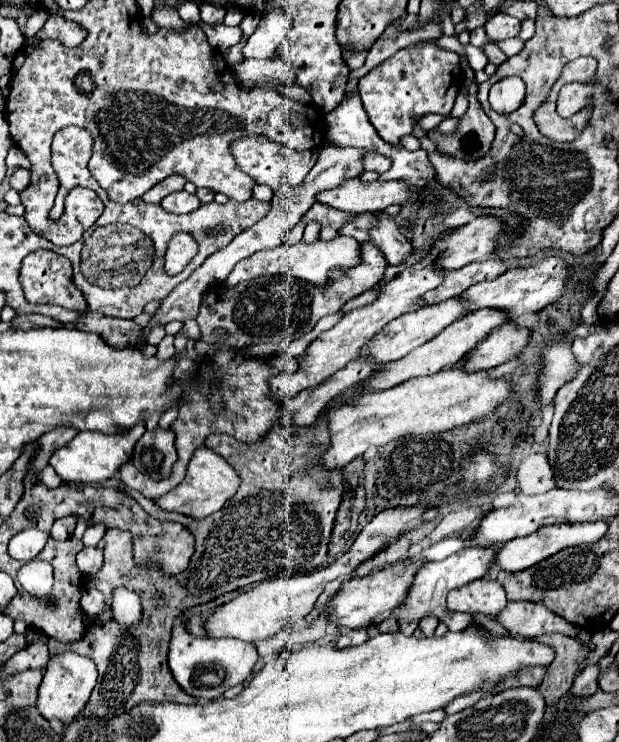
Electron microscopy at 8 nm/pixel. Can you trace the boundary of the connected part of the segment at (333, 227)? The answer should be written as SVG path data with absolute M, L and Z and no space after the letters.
M326 208L326 216L322 216L320 224L320 236L318 240L332 240L340 234L340 228L348 224L356 212L338 212L338 208Z

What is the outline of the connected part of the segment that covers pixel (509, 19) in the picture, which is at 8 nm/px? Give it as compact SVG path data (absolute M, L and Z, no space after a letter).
M498 12L498 16L494 16L494 20L488 20L484 24L486 36L492 38L494 42L518 36L518 30L520 30L520 20L506 12Z

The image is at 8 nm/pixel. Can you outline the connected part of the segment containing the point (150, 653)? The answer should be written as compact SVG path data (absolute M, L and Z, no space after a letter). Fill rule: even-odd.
M350 388L350 390L346 390L340 398L336 398L326 410L324 410L324 414L320 414L318 416L318 420L314 422L314 424L310 424L310 426L276 426L276 428L272 428L270 432L268 432L268 436L266 436L266 440L260 440L260 442L256 442L256 444L242 444L242 442L238 442L238 440L234 440L234 438L230 438L230 436L226 436L226 434L210 434L208 438L206 438L206 446L210 448L210 450L214 450L216 454L222 454L238 472L240 472L240 478L242 478L242 484L240 484L240 488L238 488L238 492L232 496L232 500L230 502L226 502L224 504L224 508L222 510L218 510L218 512L214 512L214 514L210 514L210 516L206 516L206 518L202 518L202 520L194 520L192 516L182 516L182 514L174 514L174 516L180 516L180 522L186 526L186 528L190 528L190 532L194 534L194 538L196 538L196 552L192 554L192 558L190 558L190 564L188 564L188 568L186 570L182 570L180 574L176 574L176 576L166 576L162 570L158 570L158 568L152 568L152 566L136 566L136 562L134 562L134 544L132 544L132 534L130 532L124 532L124 530L118 530L118 528L112 528L112 530L106 530L106 534L104 534L104 542L106 542L106 546L104 546L104 568L92 578L92 580L88 580L88 584L92 586L92 588L96 588L96 590L100 590L104 596L106 596L106 608L104 608L104 612L100 614L100 616L96 616L88 626L86 626L86 630L84 630L84 636L78 640L78 642L74 642L74 644L64 644L64 642L54 642L50 636L46 636L46 634L42 634L42 632L36 632L36 634L32 634L32 628L26 632L26 638L28 638L28 644L32 644L32 642L36 642L36 640L46 640L48 642L48 650L50 650L50 656L54 656L54 654L62 654L62 652L66 652L66 650L74 650L74 652L80 652L80 654L84 654L84 656L88 656L88 658L92 658L94 662L96 662L96 666L98 666L98 684L94 686L94 690L92 690L92 696L90 696L90 700L88 700L88 704L86 704L86 708L82 710L82 714L84 716L96 716L96 718L100 718L100 716L120 716L120 714L126 714L126 712L130 712L136 704L142 704L142 702L152 702L152 704L156 704L156 702L180 702L180 704L192 704L192 702L198 702L194 696L190 696L190 694L186 694L186 692L182 692L182 688L178 688L178 684L176 684L176 680L172 678L172 672L170 672L170 668L168 668L168 660L166 660L166 654L168 654L168 644L170 644L170 632L172 632L172 624L174 624L174 618L176 616L180 616L186 608L190 608L190 606L196 606L196 604L202 604L202 602L210 602L210 600L214 600L214 598L218 598L218 596L222 596L222 594L226 594L226 592L232 592L232 590L236 590L236 588L242 588L242 586L248 586L248 584L254 584L254 582L262 582L262 580L268 580L268 578L276 578L276 576L294 576L296 572L306 572L306 570L312 570L312 568L318 568L318 566L322 566L324 562L326 562L326 556L328 556L328 542L330 542L330 534L332 534L332 528L334 528L334 520L336 520L336 512L338 512L338 508L340 508L340 504L342 504L342 494L344 494L344 468L336 468L334 470L334 474L336 474L336 478L334 480L330 480L332 482L332 490L322 490L322 486L320 486L320 482L322 482L322 478L324 478L324 472L322 470L310 470L310 468L302 468L302 472L296 468L298 464L296 464L296 456L302 452L302 442L310 442L310 446L312 448L308 448L306 452L308 452L308 458L310 460L316 460L316 456L320 456L320 452L322 450L328 450L330 448L330 432L328 432L328 424L326 424L326 412L330 410L330 408L336 408L336 406L342 406L346 400L352 400L354 396L362 396L362 392L354 392L354 388ZM116 586L136 586L136 592L140 594L140 598L142 598L142 624L138 626L138 628L134 628L134 630L120 630L120 626L112 620L112 616L110 616L110 600L112 600L112 590L116 588Z

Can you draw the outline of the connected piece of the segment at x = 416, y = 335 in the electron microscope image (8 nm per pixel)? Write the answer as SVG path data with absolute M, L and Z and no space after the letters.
M450 298L432 306L424 306L416 312L408 312L396 320L392 320L382 332L378 332L374 336L374 340L370 340L370 344L366 344L366 348L362 350L362 356L372 356L378 364L386 364L386 362L394 362L404 358L408 352L412 352L414 348L426 344L428 340L432 340L434 336L438 336L438 332L442 332L442 328L446 328L448 324L454 324L456 320L464 318L468 314L468 300L466 298Z

